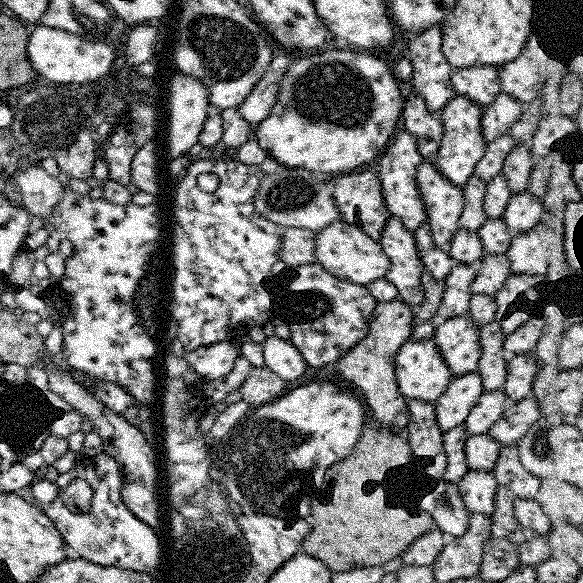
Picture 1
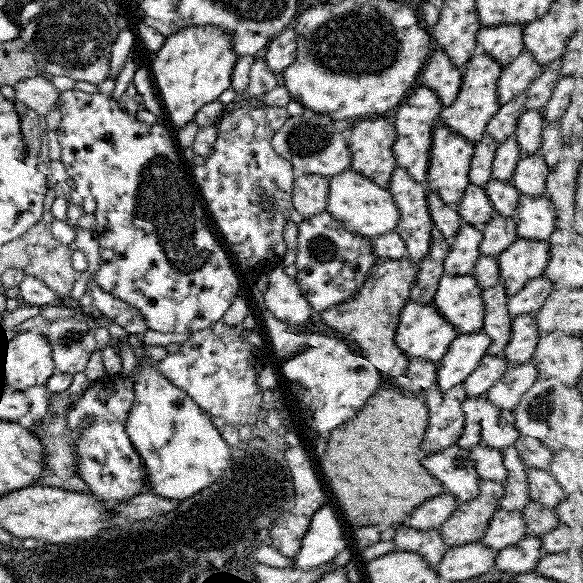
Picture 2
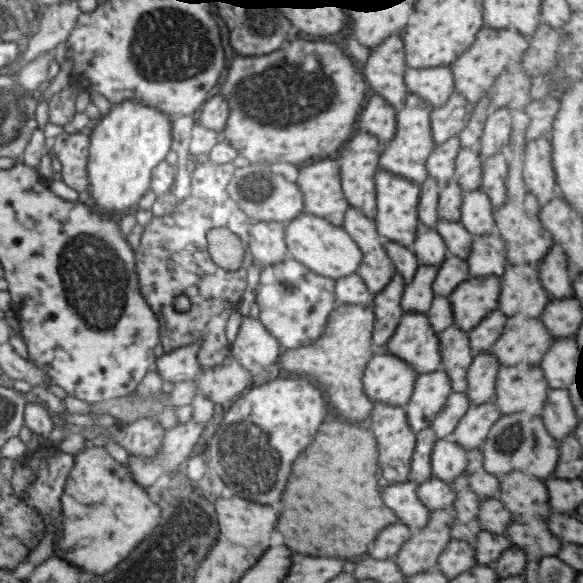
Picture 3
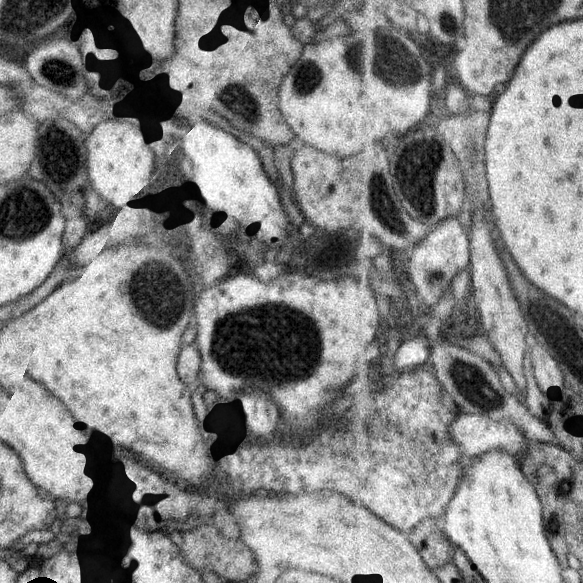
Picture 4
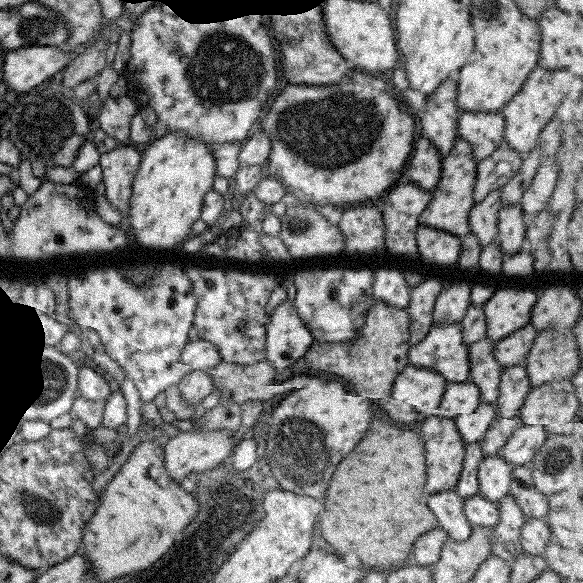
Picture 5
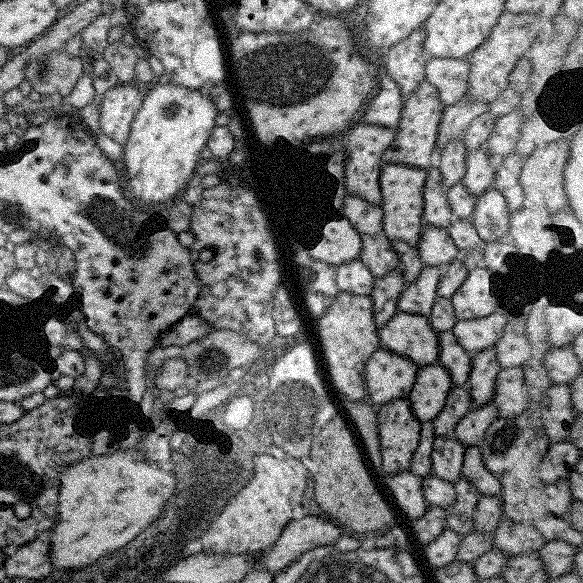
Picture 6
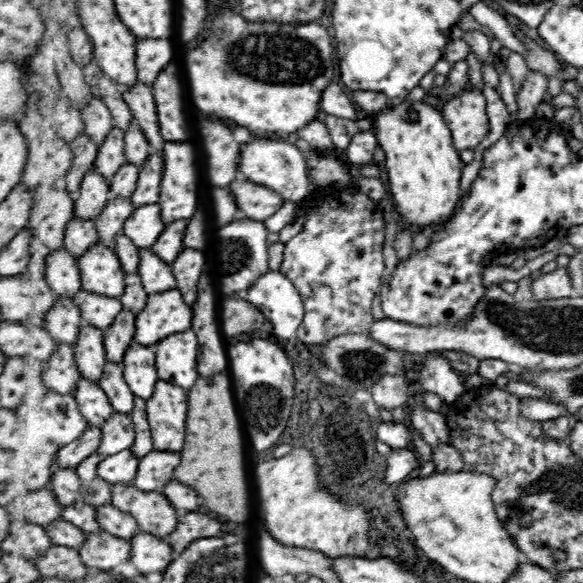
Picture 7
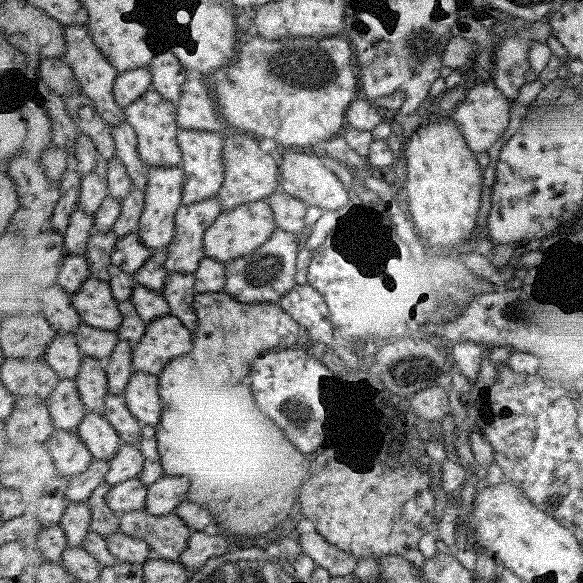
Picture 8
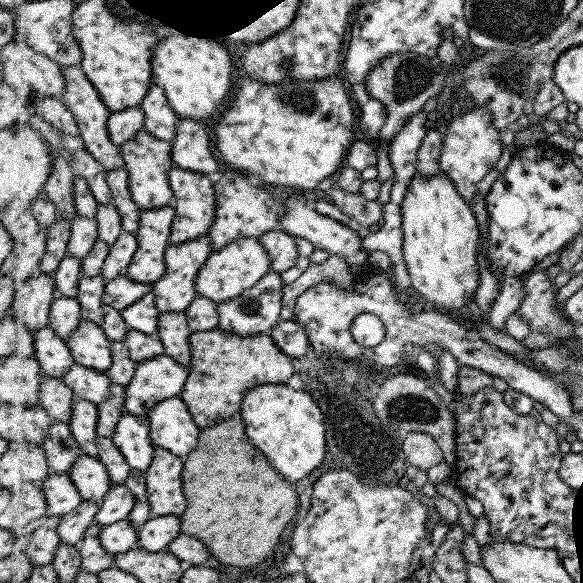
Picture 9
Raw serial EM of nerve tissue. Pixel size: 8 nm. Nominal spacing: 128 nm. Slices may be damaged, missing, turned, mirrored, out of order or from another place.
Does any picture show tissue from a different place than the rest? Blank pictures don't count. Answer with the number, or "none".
4

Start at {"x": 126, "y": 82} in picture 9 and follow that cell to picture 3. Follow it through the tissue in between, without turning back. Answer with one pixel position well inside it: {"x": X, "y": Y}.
{"x": 447, "y": 13}

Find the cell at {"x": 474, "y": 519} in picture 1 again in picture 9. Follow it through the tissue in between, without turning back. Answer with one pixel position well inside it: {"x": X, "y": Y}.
{"x": 160, "y": 572}

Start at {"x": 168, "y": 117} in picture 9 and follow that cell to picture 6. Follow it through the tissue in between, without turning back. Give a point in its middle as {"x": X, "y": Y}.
{"x": 405, "y": 62}

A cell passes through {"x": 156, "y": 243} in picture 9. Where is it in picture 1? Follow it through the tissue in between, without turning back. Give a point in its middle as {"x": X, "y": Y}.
{"x": 441, "y": 199}

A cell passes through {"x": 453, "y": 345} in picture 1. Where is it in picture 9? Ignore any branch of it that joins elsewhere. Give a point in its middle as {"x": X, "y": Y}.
{"x": 161, "y": 377}

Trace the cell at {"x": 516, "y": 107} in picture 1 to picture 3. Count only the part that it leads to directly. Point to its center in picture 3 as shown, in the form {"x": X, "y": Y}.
{"x": 445, "y": 122}

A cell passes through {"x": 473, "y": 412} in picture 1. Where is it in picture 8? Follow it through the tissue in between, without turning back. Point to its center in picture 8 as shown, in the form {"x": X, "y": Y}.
{"x": 129, "y": 429}

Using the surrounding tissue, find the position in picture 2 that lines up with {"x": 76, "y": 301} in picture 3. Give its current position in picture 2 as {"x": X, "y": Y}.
{"x": 164, "y": 236}

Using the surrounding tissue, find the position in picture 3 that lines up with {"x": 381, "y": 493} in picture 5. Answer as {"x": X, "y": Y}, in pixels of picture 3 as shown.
{"x": 334, "y": 493}

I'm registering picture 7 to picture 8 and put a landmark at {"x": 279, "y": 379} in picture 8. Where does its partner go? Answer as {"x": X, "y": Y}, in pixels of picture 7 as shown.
{"x": 245, "y": 368}

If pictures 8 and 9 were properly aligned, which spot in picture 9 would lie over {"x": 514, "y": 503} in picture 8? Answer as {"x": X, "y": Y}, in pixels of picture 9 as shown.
{"x": 502, "y": 539}

